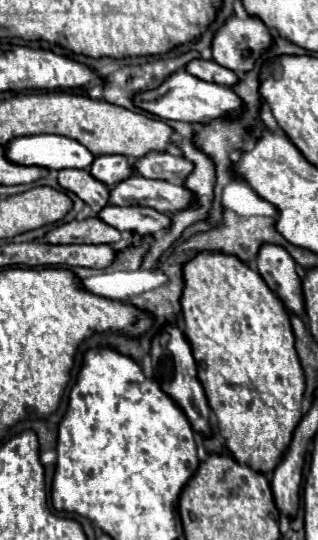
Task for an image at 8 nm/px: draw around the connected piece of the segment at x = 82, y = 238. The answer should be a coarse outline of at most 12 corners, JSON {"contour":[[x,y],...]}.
{"contour":[[100,218],[72,220],[46,232],[46,244],[106,244],[120,240]]}

